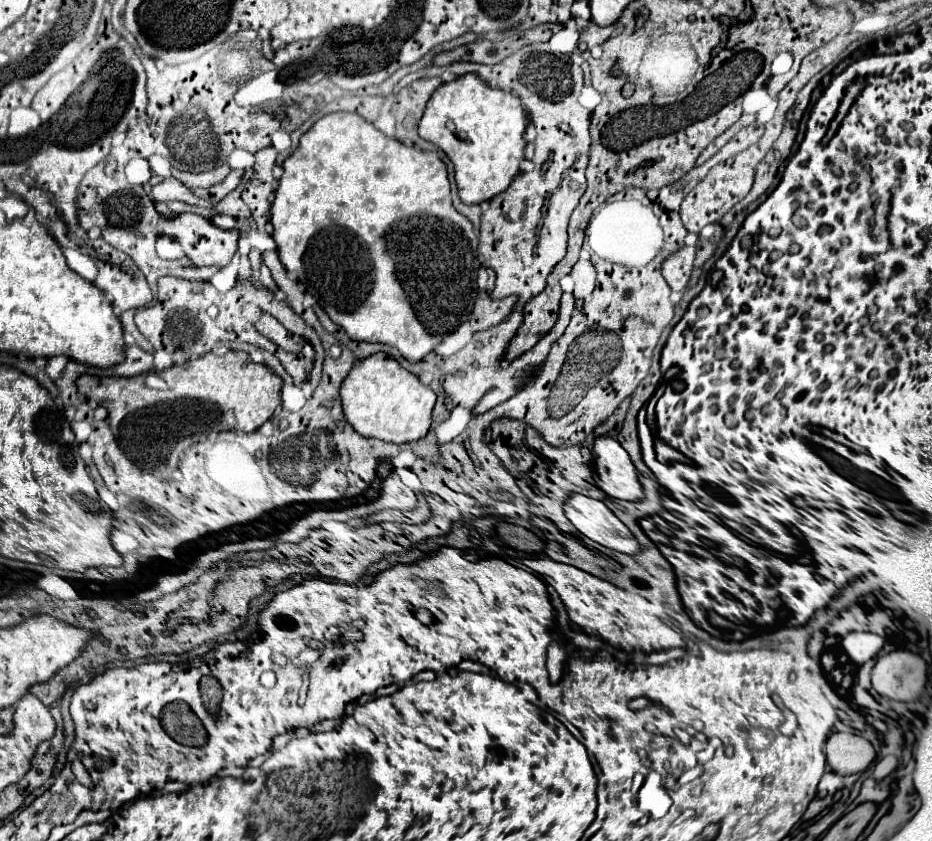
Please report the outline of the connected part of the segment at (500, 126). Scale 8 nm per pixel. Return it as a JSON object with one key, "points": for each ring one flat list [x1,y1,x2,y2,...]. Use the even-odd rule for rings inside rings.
{"points":[[466,73,450,83,442,83,428,101,428,107,420,119,418,135,436,147,440,147,446,157,454,163,454,175,458,185,458,195,464,203,482,203,490,201,494,195,502,193,512,177,520,171,520,161,524,159,526,141,522,139,526,129,526,111,520,105,520,99,508,91,494,89,486,85,476,73]]}

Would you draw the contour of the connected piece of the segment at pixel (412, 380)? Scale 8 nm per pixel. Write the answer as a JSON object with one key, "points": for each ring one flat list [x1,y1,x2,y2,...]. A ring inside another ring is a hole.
{"points":[[374,353,356,363,344,377,340,399,346,421,362,437,374,437,386,443,408,443,428,433,436,393,422,385,416,375,400,367,390,355]]}

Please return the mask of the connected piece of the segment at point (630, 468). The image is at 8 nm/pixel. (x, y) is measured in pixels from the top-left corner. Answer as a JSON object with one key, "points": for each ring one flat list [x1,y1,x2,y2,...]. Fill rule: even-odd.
{"points":[[600,435,592,447,592,473,596,487,606,495,624,501,640,501,642,485,638,483,636,467,624,447,608,435]]}

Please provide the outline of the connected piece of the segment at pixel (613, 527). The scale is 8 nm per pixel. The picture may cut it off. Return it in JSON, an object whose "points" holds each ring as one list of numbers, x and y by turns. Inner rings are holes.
{"points":[[570,495,564,503,564,513,570,523,592,541,628,555,640,551,640,545,630,529,598,499,586,495]]}

